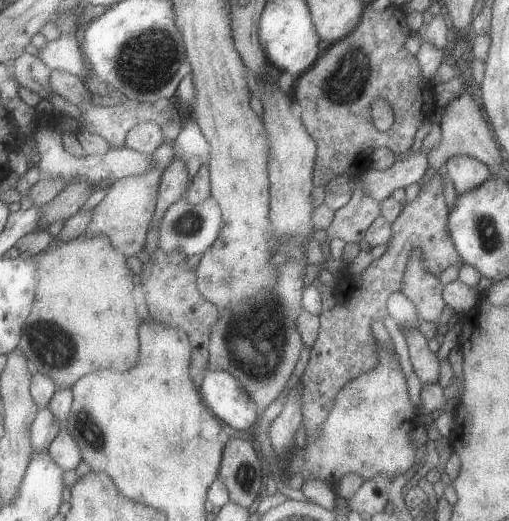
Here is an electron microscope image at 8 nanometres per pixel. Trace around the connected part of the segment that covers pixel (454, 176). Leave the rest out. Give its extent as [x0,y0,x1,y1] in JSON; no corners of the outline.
[444,155,491,194]

